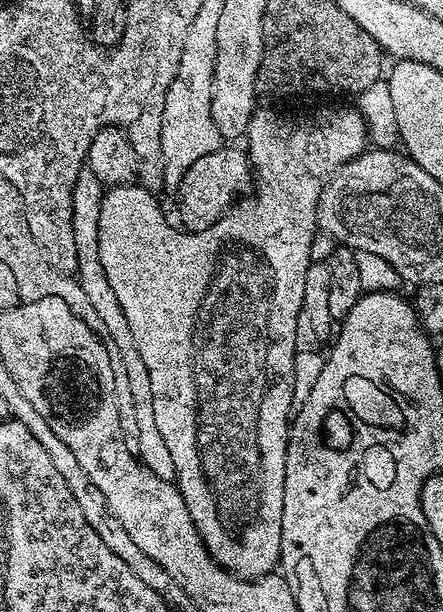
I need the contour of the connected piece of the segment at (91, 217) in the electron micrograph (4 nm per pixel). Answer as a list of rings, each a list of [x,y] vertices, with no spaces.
[[[83,169],[77,176],[77,184],[73,184],[73,236],[79,253],[77,281],[79,287],[89,296],[89,304],[97,308],[97,316],[105,323],[109,336],[115,338],[117,348],[121,352],[121,361],[125,363],[125,372],[129,375],[129,388],[133,388],[133,404],[137,408],[137,428],[139,429],[138,457],[143,465],[149,467],[161,480],[175,482],[173,456],[169,456],[169,448],[165,448],[165,440],[161,440],[161,432],[157,432],[157,420],[153,420],[153,392],[149,384],[149,372],[133,346],[133,336],[129,332],[129,320],[125,320],[125,312],[121,312],[121,304],[117,304],[117,296],[113,296],[113,288],[109,288],[109,280],[105,280],[105,272],[99,263],[99,213],[105,187],[93,176],[93,172]]]

